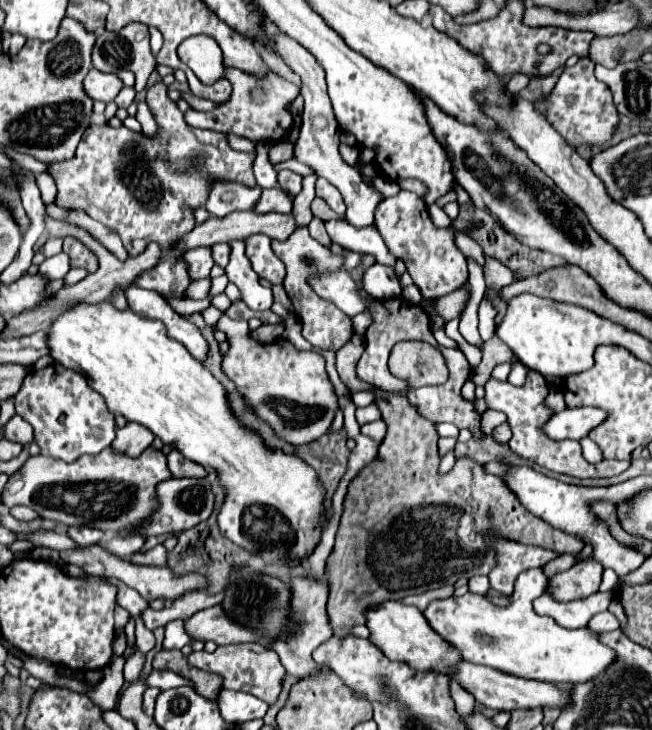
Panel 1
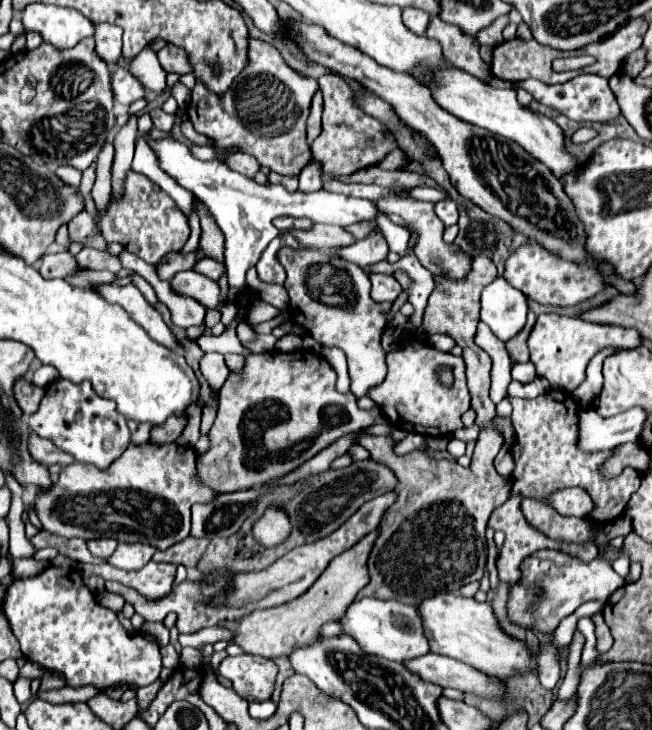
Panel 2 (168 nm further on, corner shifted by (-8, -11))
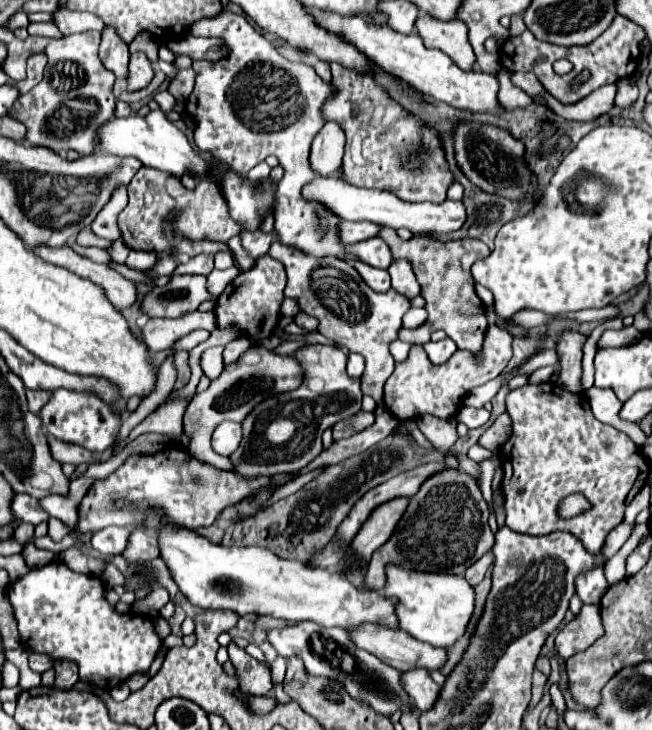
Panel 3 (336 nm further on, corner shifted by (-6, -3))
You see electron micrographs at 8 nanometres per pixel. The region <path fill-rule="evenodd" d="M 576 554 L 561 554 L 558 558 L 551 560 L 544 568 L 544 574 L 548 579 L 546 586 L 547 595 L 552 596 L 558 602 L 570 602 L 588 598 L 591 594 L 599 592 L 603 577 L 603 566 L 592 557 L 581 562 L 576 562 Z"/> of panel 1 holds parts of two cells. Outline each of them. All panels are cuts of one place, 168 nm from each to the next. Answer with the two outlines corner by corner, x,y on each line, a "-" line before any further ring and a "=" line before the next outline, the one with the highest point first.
561,554
561,556
558,556
558,558
555,558
546,564
542,570
544,571
546,577
550,579
554,574
557,574
558,572
573,568
573,566
577,564
576,560
576,554
=
592,557
586,558
573,568
558,572
548,579
545,593
558,602
585,599
599,592
602,577
602,564

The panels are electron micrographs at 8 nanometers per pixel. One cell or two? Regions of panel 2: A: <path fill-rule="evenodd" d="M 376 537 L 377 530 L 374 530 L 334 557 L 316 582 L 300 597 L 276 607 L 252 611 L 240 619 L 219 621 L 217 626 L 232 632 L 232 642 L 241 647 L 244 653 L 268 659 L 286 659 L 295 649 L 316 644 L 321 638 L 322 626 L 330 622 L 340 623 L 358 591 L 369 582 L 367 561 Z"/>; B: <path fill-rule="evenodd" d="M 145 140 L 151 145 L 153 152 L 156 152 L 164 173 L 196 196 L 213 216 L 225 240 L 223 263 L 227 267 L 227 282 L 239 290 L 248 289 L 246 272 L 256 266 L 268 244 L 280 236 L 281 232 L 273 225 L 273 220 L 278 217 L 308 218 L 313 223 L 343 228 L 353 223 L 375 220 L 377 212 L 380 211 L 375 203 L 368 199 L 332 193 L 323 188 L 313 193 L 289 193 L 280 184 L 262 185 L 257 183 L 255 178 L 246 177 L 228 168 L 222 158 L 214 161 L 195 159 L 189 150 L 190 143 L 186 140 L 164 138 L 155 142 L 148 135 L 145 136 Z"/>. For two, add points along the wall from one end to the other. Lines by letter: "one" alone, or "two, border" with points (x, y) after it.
A: one
B: one

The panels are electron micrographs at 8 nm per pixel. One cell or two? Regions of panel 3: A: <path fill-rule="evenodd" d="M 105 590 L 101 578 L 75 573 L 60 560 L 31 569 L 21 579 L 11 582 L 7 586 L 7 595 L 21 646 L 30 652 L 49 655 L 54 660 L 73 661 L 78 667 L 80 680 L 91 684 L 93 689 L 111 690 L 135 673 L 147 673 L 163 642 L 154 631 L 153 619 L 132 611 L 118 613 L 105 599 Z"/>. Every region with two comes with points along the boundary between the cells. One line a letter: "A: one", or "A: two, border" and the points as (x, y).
A: one

